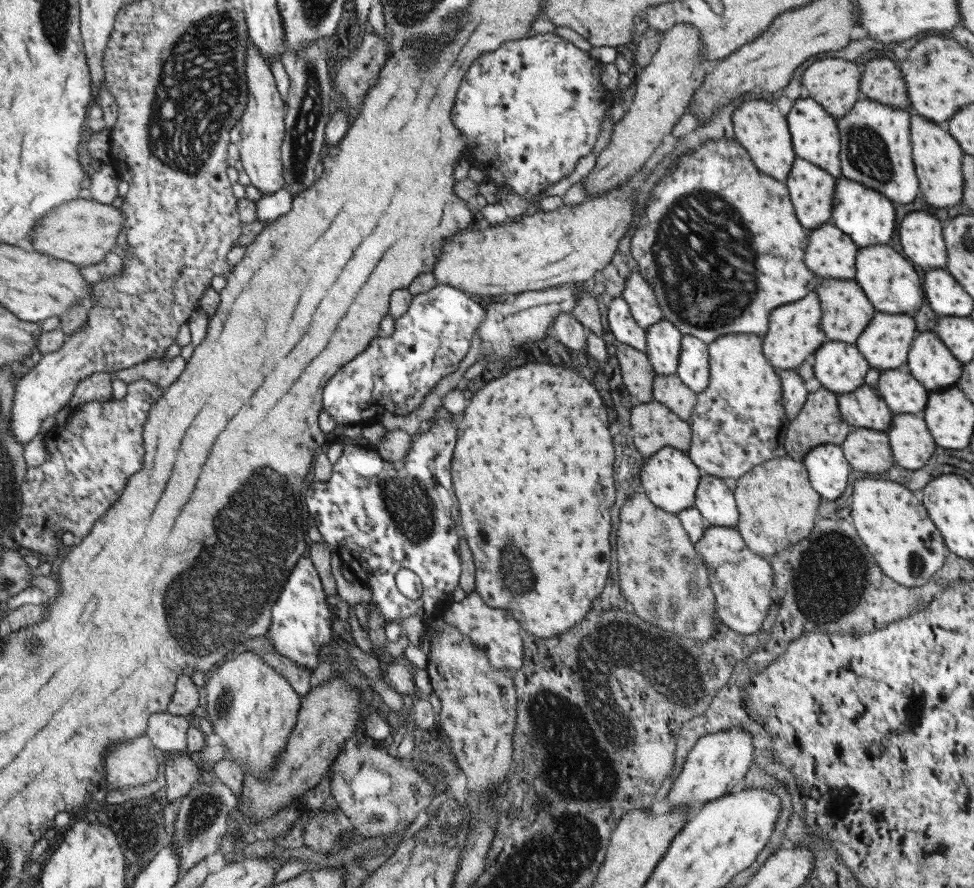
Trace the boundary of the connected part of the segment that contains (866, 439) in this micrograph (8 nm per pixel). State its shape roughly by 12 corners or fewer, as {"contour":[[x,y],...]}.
{"contour":[[853,428],[840,446],[853,472],[896,468],[884,432]]}

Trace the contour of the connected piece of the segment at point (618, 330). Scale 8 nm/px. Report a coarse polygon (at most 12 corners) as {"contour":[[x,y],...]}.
{"contour":[[621,296],[606,318],[617,340],[646,352],[646,332]]}

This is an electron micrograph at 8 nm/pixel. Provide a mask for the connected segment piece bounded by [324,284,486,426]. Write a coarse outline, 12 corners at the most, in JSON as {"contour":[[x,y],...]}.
{"contour":[[414,295],[324,388],[336,423],[422,406],[458,370],[484,306]]}

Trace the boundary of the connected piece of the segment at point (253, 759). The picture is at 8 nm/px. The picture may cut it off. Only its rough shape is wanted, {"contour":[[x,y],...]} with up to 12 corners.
{"contour":[[251,649],[209,672],[213,734],[266,779],[300,694]]}

